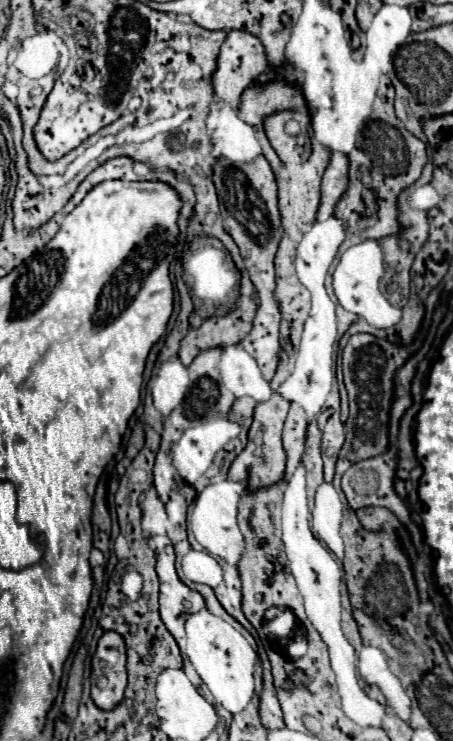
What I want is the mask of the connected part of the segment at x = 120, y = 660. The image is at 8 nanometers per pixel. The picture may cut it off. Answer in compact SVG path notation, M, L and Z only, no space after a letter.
M106 632L92 658L92 700L102 710L112 710L124 698L126 646L120 634Z

